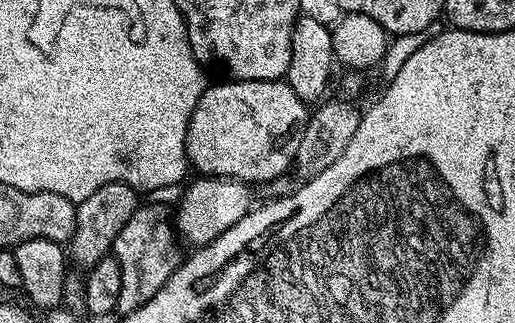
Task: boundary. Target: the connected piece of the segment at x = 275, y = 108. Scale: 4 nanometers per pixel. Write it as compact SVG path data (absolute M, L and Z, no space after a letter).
M284 79L223 80L205 88L194 115L190 115L186 135L189 166L205 177L231 177L245 183L267 183L285 176L293 168L298 143L302 143L309 106L294 95Z

